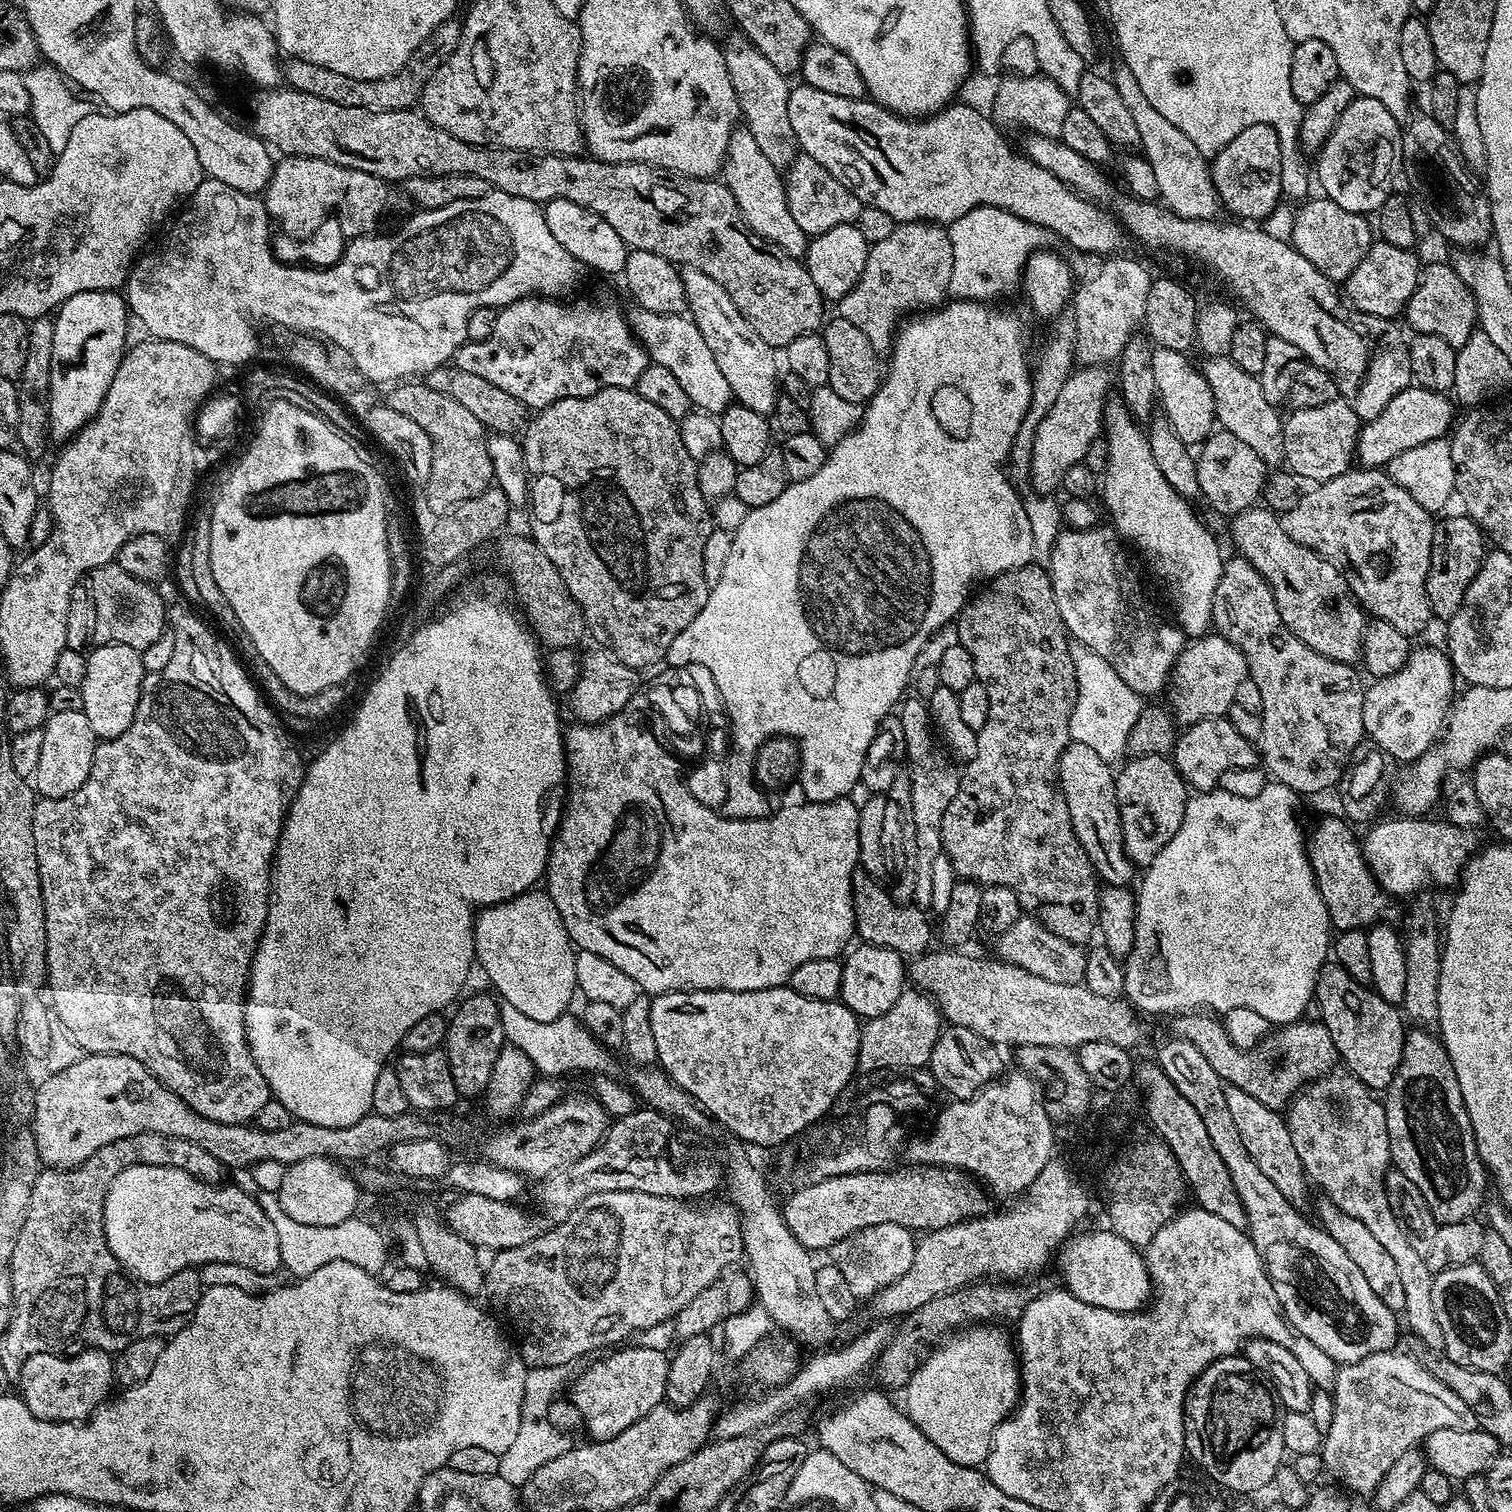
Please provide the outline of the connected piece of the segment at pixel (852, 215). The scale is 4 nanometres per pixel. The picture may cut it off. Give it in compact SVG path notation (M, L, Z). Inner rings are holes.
M797 155L788 165L786 189L790 215L809 238L826 234L826 230L834 230L834 226L856 224L860 216L862 205L859 198L846 190L846 186L842 186L842 182L838 182L838 178L834 178L834 174L826 170L826 166L814 162L814 158L809 156Z

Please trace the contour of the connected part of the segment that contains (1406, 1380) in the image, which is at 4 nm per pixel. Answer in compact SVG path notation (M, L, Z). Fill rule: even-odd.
M1397 1350L1375 1352L1353 1364L1342 1364L1336 1369L1336 1385L1330 1389L1333 1398L1333 1421L1330 1430L1322 1436L1320 1457L1324 1459L1324 1471L1333 1481L1339 1482L1349 1493L1357 1492L1364 1496L1375 1493L1386 1470L1394 1466L1398 1454L1417 1447L1428 1439L1434 1430L1457 1428L1471 1430L1477 1427L1474 1414L1450 1386L1438 1382L1434 1374L1424 1367L1419 1359L1403 1356Z

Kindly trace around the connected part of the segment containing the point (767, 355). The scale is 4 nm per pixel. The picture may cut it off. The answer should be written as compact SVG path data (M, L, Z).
M695 266L681 267L680 277L686 290L687 315L698 326L706 346L714 354L714 362L725 375L733 399L755 413L771 415L780 395L780 364L775 349L764 342L742 314L738 314L738 306L734 306L730 294L726 294L726 290L722 290L714 278L702 274L702 270Z

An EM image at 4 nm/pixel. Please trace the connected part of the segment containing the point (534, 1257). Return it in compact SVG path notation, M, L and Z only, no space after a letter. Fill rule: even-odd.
M606 1190L602 1194L590 1194L581 1204L566 1217L565 1220L553 1223L547 1230L541 1232L538 1238L526 1242L522 1246L502 1248L495 1253L492 1265L487 1265L484 1274L483 1295L497 1308L495 1311L501 1317L512 1323L516 1331L515 1343L518 1345L520 1357L529 1368L564 1368L583 1356L591 1357L601 1350L611 1349L625 1343L627 1336L635 1337L647 1328L671 1321L679 1314L692 1298L711 1286L732 1268L731 1264L741 1262L744 1253L742 1240L741 1212L729 1202L723 1204L708 1204L705 1208L696 1209L695 1203L687 1200L675 1200L669 1196L651 1196L634 1190Z

